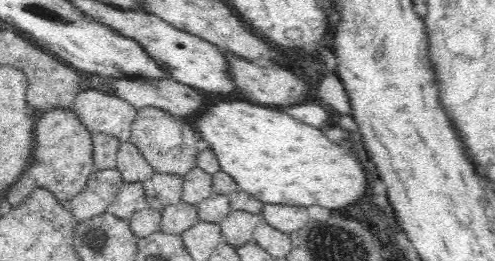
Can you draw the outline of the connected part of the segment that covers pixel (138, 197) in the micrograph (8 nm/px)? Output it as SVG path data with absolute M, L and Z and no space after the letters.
M142 181L123 182L116 193L115 199L112 201L112 204L107 206L105 212L128 220L129 216L144 208L149 208L149 206Z

